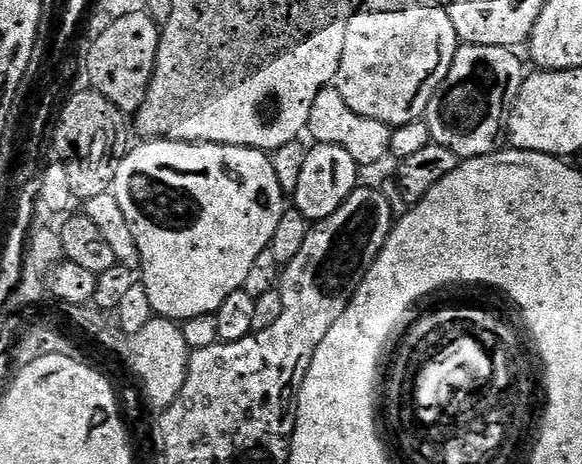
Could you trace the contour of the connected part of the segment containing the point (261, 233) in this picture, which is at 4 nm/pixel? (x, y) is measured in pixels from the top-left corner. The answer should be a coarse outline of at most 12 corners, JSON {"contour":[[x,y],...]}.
{"contour":[[147,139],[113,190],[158,316],[240,292],[285,212],[264,150]]}

